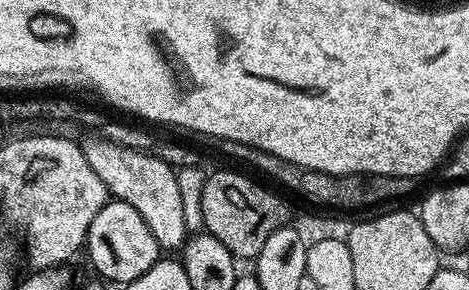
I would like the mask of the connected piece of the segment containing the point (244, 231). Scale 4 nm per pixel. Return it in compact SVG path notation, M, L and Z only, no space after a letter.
M213 172L205 178L202 192L202 222L204 231L211 233L235 258L241 256L252 261L263 250L263 242L275 234L275 230L286 227L289 208L273 192L256 184L241 172Z

